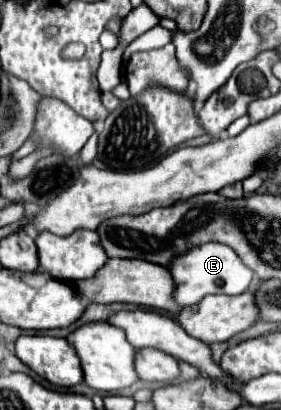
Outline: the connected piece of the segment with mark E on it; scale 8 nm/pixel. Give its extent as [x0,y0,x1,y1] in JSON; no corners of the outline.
[166,243,254,307]

